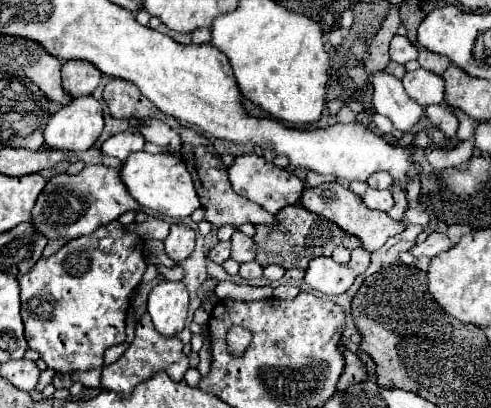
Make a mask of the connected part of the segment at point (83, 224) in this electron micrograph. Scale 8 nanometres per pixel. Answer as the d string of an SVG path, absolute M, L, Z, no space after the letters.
M86 166L80 174L56 174L48 180L46 188L38 196L36 206L32 208L32 226L48 240L74 240L80 236L88 236L100 226L106 226L118 220L128 210L138 210L140 204L128 196L118 170L106 166Z

